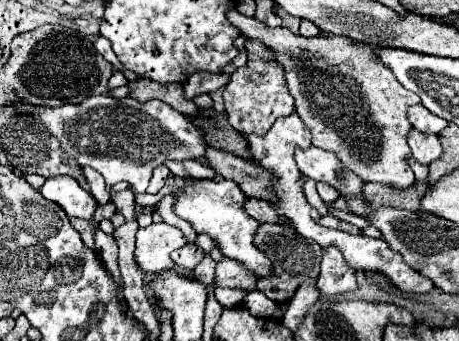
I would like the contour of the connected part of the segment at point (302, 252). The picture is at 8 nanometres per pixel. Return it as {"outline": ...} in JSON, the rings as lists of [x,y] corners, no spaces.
{"outline":[[[276,223],[260,225],[258,235],[254,237],[254,243],[258,243],[258,247],[262,247],[262,251],[266,251],[274,263],[274,275],[270,275],[270,279],[260,279],[256,285],[258,291],[262,291],[268,299],[280,305],[286,305],[302,283],[318,279],[322,247],[318,247],[318,243],[310,243],[308,239],[302,239],[294,227],[284,227]]]}

